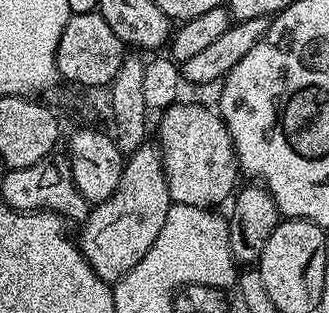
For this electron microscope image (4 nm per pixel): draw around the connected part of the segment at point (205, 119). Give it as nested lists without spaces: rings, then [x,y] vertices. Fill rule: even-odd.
[[[190,100],[168,107],[160,118],[163,119],[159,122],[157,145],[163,156],[172,203],[208,208],[218,207],[218,202],[226,203],[236,193],[235,181],[241,178],[241,171],[235,160],[235,145],[223,119],[212,107],[210,110]]]

